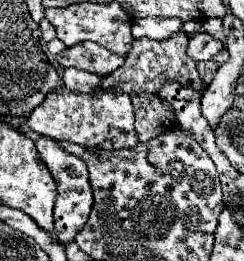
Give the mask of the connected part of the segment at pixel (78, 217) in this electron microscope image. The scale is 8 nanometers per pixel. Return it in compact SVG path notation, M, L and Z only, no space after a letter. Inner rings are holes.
M43 137L35 143L39 157L43 159L43 163L47 165L47 169L51 171L55 183L57 183L57 201L55 201L55 233L59 237L59 241L65 245L69 241L75 239L75 235L79 233L79 229L83 229L83 225L87 223L87 217L91 213L91 205L93 205L93 193L91 193L91 185L89 185L89 173L87 167L83 165L83 161L79 161L79 157L71 157L69 153L63 153L63 149L59 149L59 145L49 139Z

